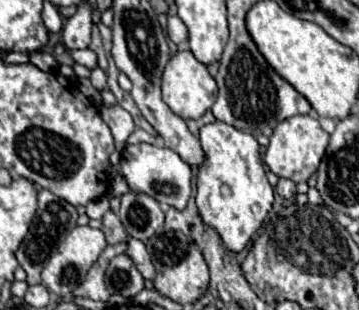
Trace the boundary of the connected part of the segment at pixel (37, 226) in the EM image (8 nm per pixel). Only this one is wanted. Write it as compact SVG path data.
M39 189L39 209L37 209L37 215L29 227L29 233L27 237L21 241L19 249L17 249L17 261L19 265L25 269L27 273L27 281L29 283L39 283L41 281L41 271L47 263L47 259L55 253L57 249L57 241L69 233L71 229L77 227L77 209L71 205L71 203L65 203L65 199L49 193L47 189Z

